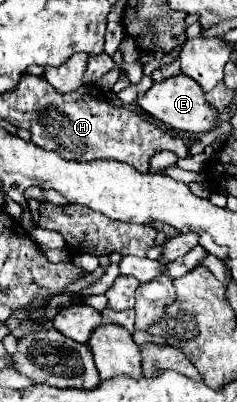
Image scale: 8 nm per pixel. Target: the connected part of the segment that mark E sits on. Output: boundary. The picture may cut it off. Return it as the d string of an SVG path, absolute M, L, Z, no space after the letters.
M184 74L166 78L162 82L152 82L152 86L142 96L136 98L136 104L150 116L158 118L160 122L164 122L176 130L188 132L188 134L196 134L196 136L206 134L216 124L214 110L212 110L212 106L206 104L202 88L190 76L184 76Z

